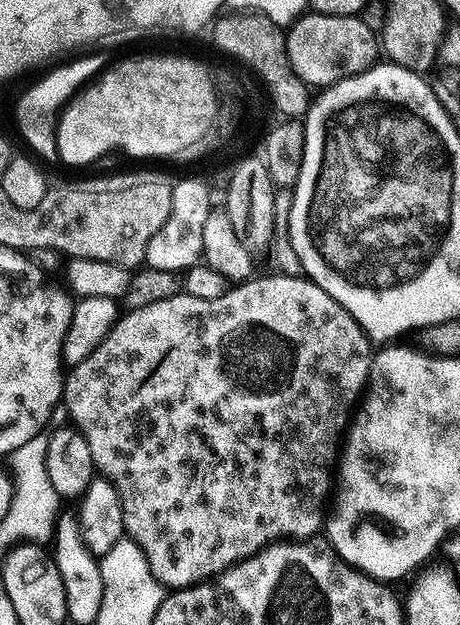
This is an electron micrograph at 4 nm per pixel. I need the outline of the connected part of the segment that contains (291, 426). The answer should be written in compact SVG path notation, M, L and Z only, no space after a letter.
M267 274L264 278L252 276L246 282L227 288L216 299L198 299L197 296L180 292L169 296L169 300L145 304L145 308L128 309L115 321L115 327L105 336L105 340L101 340L101 344L97 344L97 348L93 348L93 352L81 360L81 364L70 367L66 375L62 405L67 405L72 418L70 421L85 436L89 452L93 452L96 471L110 478L122 492L126 537L143 549L153 576L164 587L197 586L214 579L231 566L254 557L267 547L284 540L311 540L318 530L320 533L324 529L323 509L326 506L328 509L328 499L333 494L333 479L341 458L344 431L348 429L353 411L369 385L373 343L357 320L353 320L351 313L341 308L341 304L337 304L337 300L333 300L325 288L306 276L296 274Z

